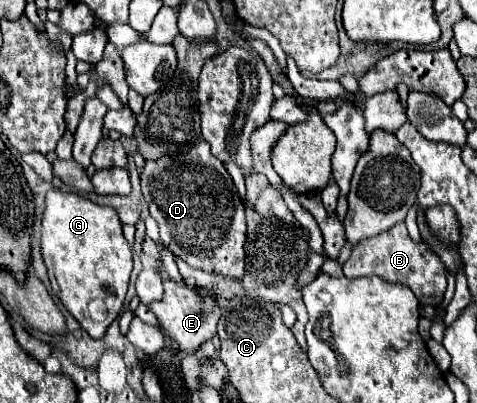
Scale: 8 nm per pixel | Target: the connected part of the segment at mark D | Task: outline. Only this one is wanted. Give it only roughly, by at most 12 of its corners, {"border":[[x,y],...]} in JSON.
{"border":[[209,143],[145,161],[163,245],[243,277],[245,205]]}

